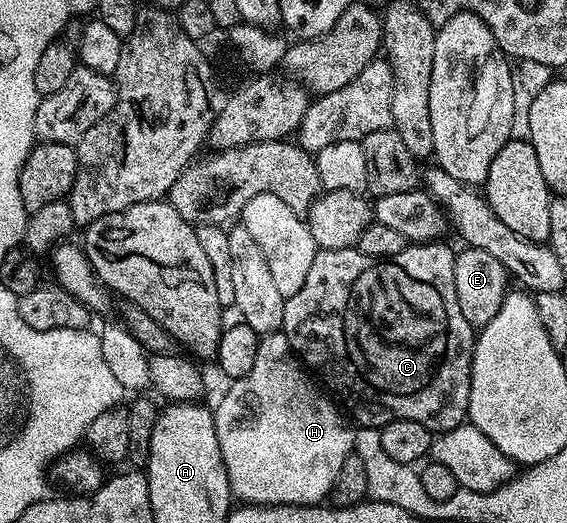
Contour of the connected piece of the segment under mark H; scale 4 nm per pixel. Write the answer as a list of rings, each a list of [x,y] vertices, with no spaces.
[[[277,331],[261,338],[253,369],[247,376],[234,379],[221,403],[215,406],[213,419],[219,452],[227,468],[232,497],[238,503],[251,506],[316,506],[328,499],[335,484],[335,472],[339,472],[343,460],[353,453],[355,430],[346,415],[319,388],[317,391],[312,381],[314,379],[293,353],[285,334]]]

